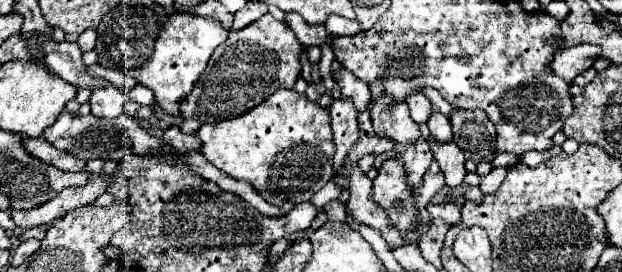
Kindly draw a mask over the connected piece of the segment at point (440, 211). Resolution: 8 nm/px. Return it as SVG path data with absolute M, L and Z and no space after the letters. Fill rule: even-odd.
M450 202L430 204L430 206L426 206L426 210L430 212L432 218L442 218L448 224L458 224L460 222L460 210L458 210L456 204L450 204Z

